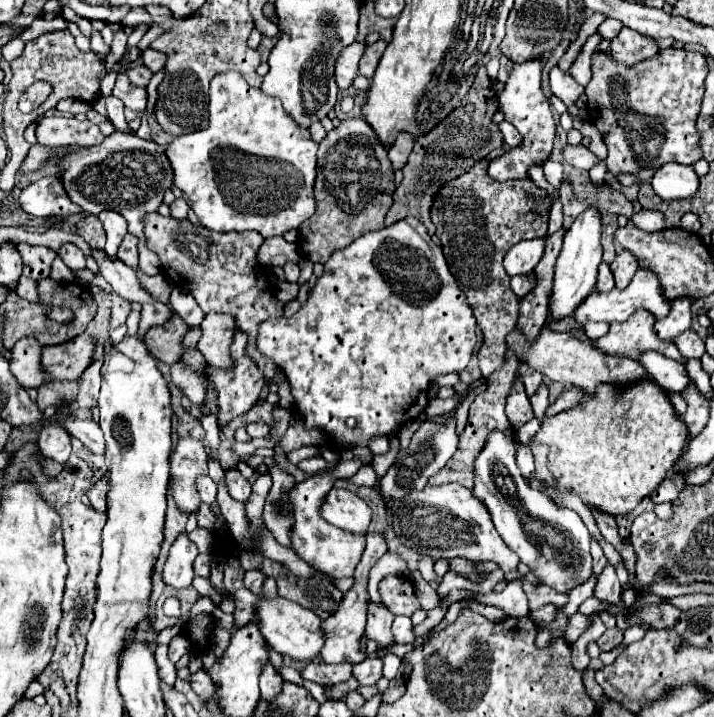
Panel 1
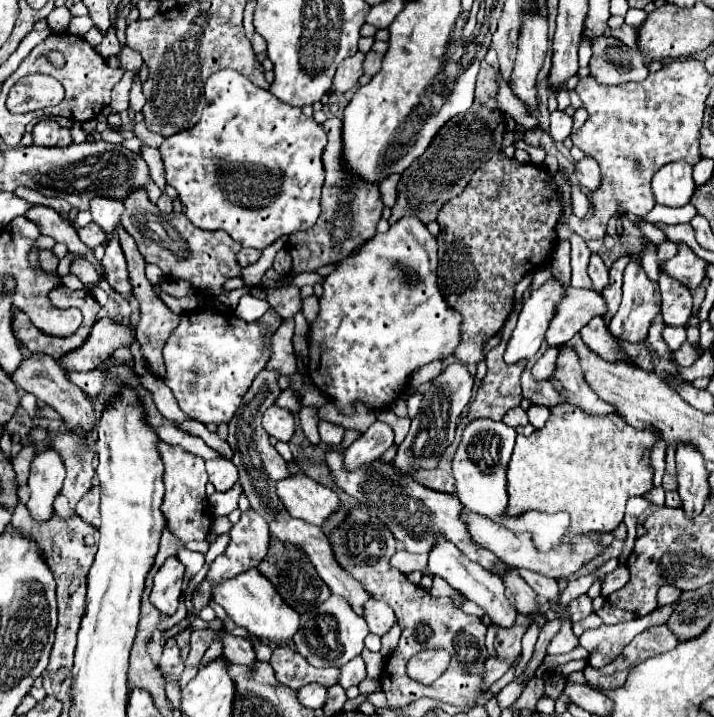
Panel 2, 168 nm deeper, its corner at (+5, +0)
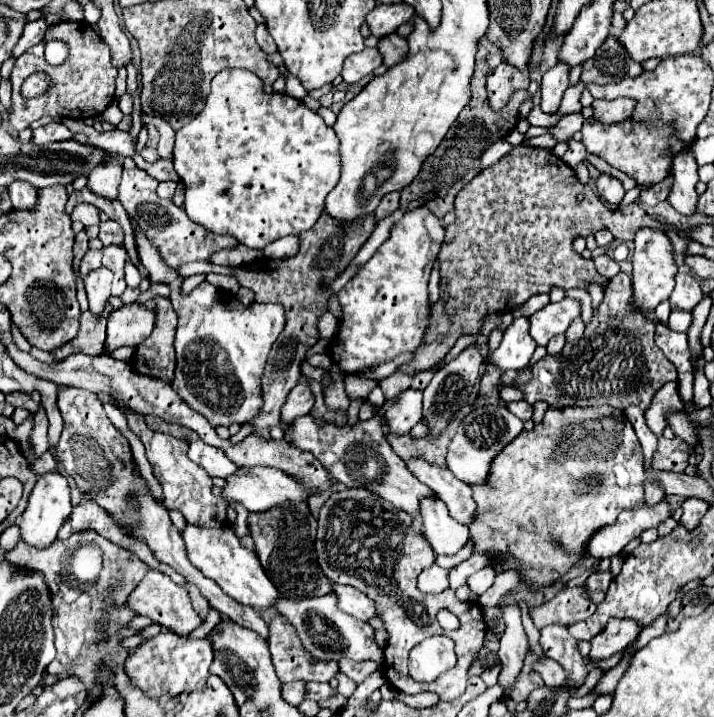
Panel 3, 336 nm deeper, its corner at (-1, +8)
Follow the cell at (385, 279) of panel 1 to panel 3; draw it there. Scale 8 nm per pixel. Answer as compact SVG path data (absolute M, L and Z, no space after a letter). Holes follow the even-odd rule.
M427 207L407 211L391 227L389 239L361 265L347 287L337 293L341 321L329 355L341 373L363 373L401 353L415 353L423 347L431 315L427 283L443 237L445 229L441 221Z

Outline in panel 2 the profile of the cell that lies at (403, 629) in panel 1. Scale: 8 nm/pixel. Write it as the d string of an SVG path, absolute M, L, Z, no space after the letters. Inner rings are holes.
M369 599L363 605L363 619L369 625L369 631L375 635L383 635L391 629L391 625L395 623L393 617L393 609L389 609L389 605L385 605L383 601L377 599Z

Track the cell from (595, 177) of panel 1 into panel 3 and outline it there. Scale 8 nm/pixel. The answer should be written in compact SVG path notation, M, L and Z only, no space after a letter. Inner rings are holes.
M601 255L601 257L595 257L595 267L599 271L599 275L607 277L607 279L613 279L617 273L619 273L619 263L613 261L609 255Z

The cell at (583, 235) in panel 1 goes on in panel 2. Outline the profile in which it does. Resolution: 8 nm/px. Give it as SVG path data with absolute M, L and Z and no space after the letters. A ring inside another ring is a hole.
M549 279L541 289L533 291L531 297L525 299L517 327L511 333L503 355L507 365L531 359L539 351L549 317L553 315L553 309L561 297L565 297L563 285L557 279Z

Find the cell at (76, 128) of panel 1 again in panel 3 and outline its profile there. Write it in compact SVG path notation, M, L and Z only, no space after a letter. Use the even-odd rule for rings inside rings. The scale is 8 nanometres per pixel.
M51 121L51 123L33 131L33 143L35 145L45 145L49 141L65 141L71 137L73 137L73 133L69 131L69 127L65 127L63 123L57 123L57 121Z

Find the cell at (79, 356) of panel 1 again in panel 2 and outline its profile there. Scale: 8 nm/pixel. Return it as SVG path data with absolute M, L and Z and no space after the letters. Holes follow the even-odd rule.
M103 317L93 325L93 331L81 349L75 349L61 357L63 369L93 371L99 363L107 361L117 349L129 347L135 341L135 331L129 325L117 323L111 317Z

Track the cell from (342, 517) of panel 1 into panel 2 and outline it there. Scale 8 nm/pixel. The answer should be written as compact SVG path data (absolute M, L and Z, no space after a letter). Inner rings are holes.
M301 473L277 481L275 493L291 517L313 525L321 525L339 507L339 497L333 489Z

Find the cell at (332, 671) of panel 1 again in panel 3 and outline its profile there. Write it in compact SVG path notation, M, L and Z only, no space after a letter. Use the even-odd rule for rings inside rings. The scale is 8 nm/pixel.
M277 615L269 625L269 649L271 649L273 665L275 665L275 671L277 671L277 677L281 679L281 683L289 683L289 681L295 681L295 679L331 681L339 673L339 665L335 661L319 661L303 649L293 625L283 615Z

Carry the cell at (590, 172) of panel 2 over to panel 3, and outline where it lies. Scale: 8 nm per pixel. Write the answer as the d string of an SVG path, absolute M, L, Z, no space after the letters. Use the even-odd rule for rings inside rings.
M601 173L601 175L595 179L595 185L597 185L597 193L599 193L605 201L609 201L609 203L615 205L615 207L621 203L625 191L623 191L623 185L621 185L619 179L615 179L615 177L607 175L607 173Z

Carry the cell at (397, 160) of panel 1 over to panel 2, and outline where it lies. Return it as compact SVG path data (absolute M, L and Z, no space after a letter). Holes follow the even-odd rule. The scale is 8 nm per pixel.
M387 177L387 181L383 181L383 185L379 187L379 191L381 191L381 201L383 201L383 205L385 207L393 207L393 203L395 203L395 187L397 187L397 183L399 183L399 177Z

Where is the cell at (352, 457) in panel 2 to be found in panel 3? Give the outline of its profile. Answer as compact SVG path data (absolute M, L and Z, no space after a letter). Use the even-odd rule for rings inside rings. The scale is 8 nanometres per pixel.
M407 389L401 393L399 403L385 413L385 425L391 433L409 433L421 419L421 391Z

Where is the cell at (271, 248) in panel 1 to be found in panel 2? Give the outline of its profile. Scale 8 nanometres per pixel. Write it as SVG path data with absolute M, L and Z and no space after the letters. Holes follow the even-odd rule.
M241 249L241 251L235 255L235 259L237 259L239 267L253 265L259 257L261 257L261 251L257 251L257 249Z

